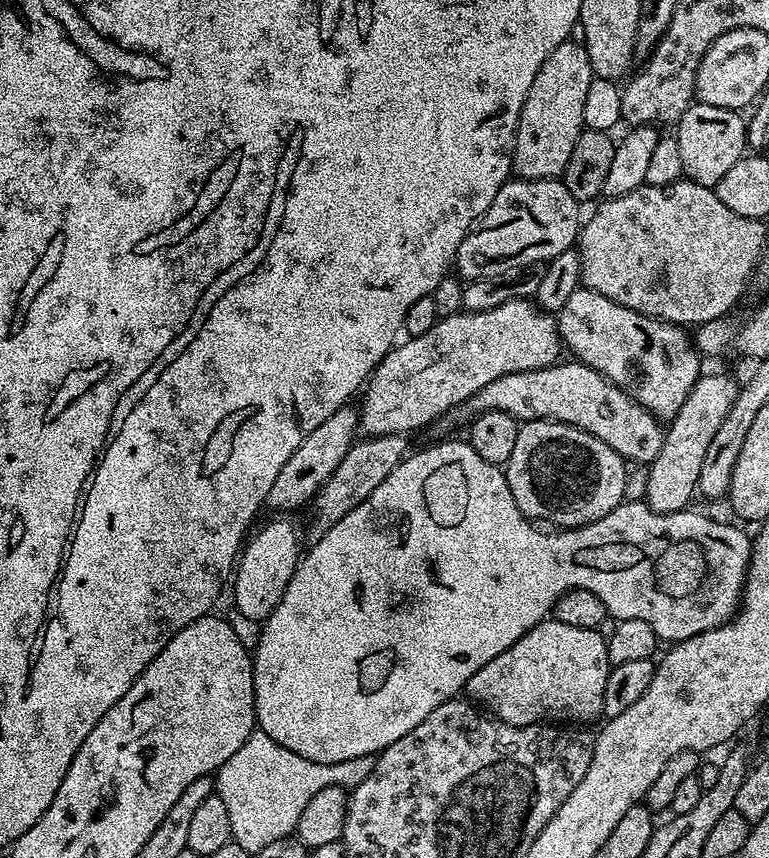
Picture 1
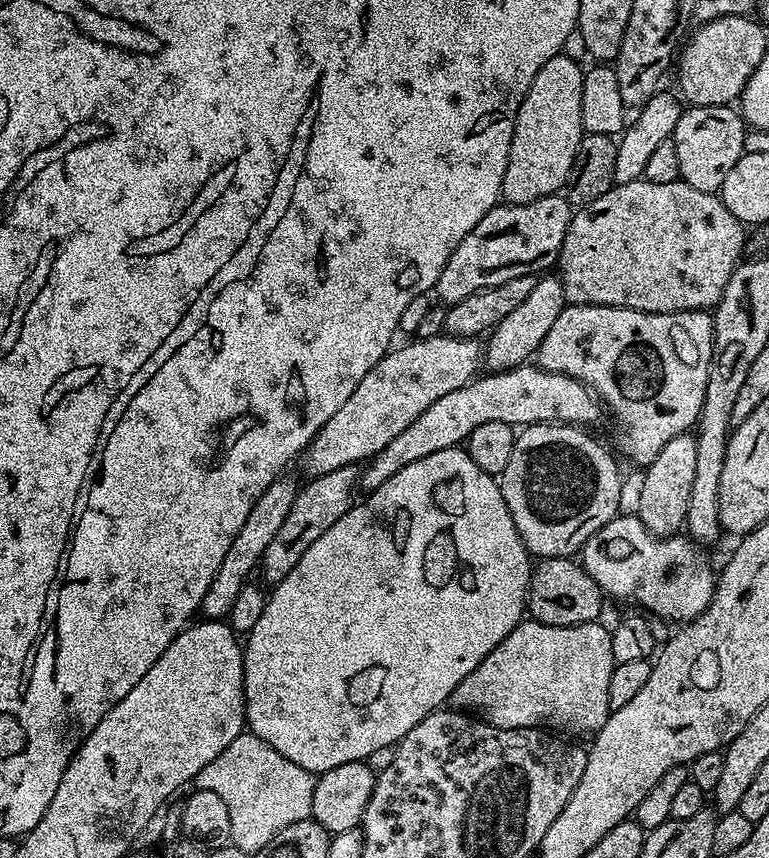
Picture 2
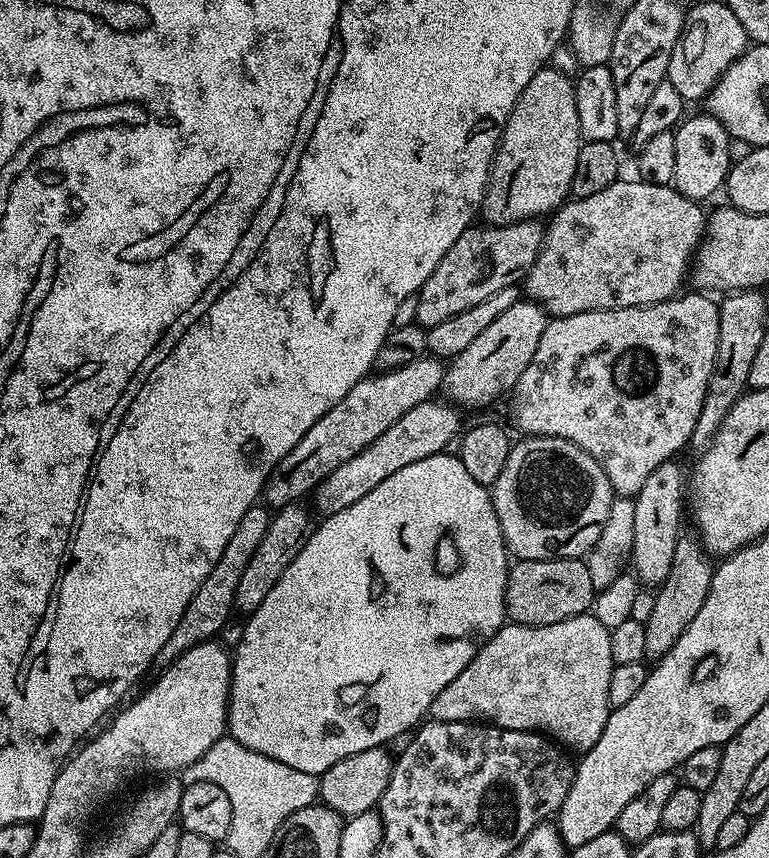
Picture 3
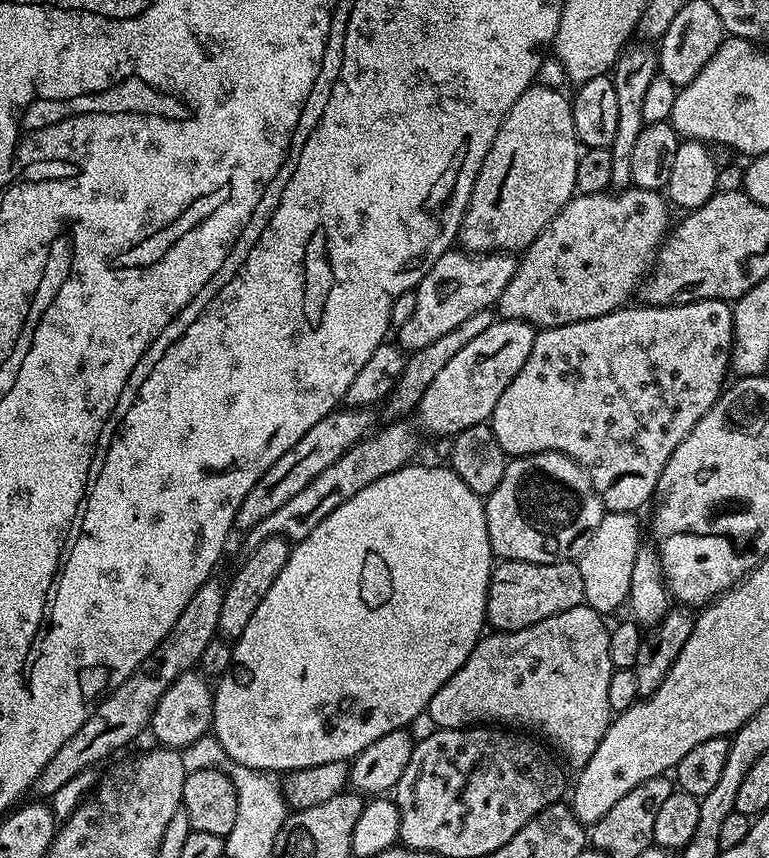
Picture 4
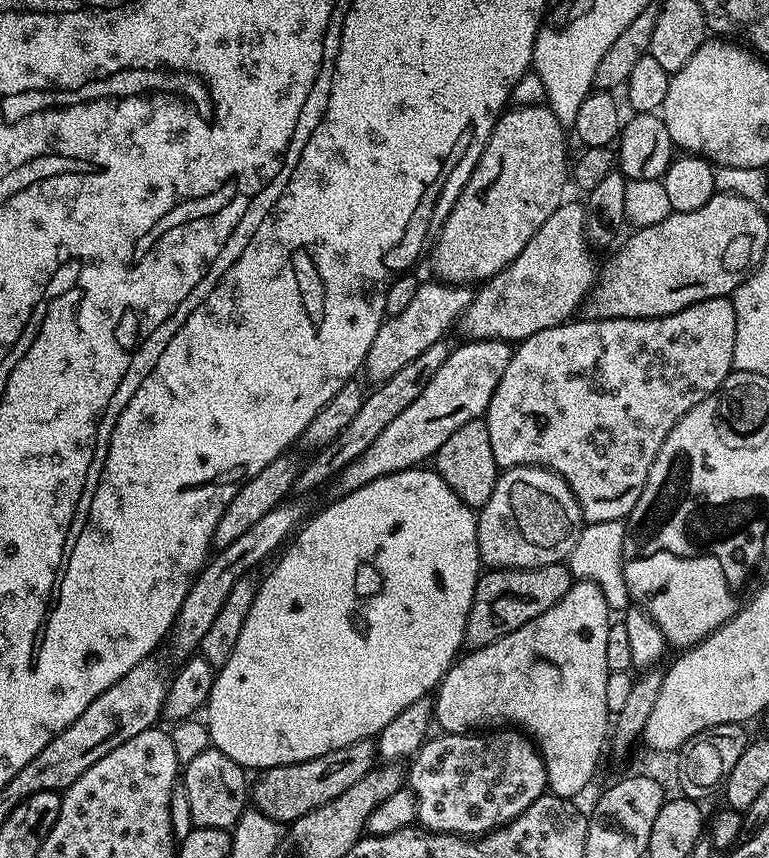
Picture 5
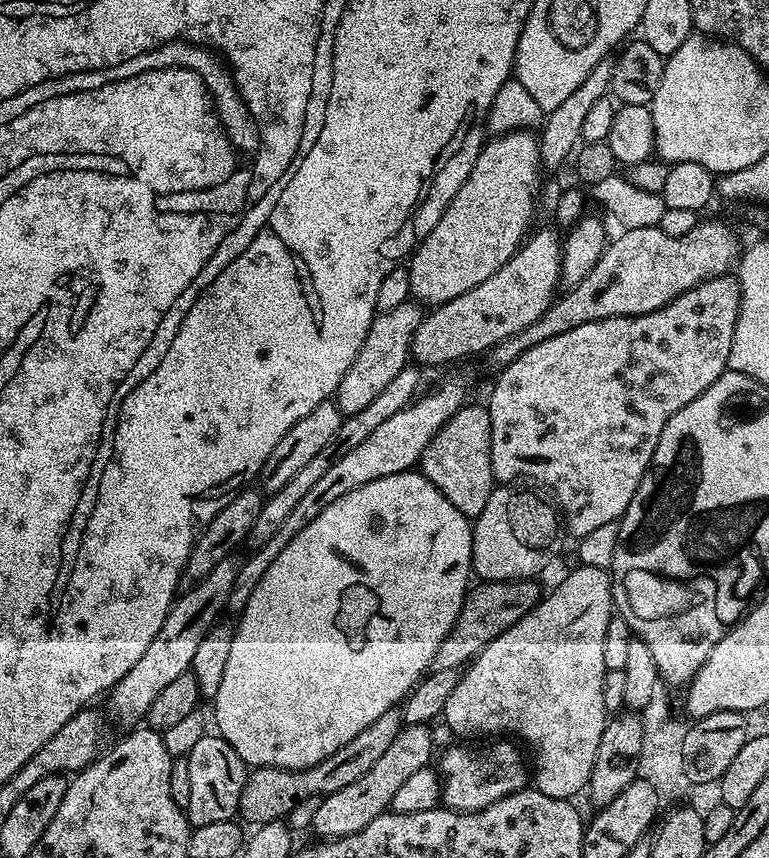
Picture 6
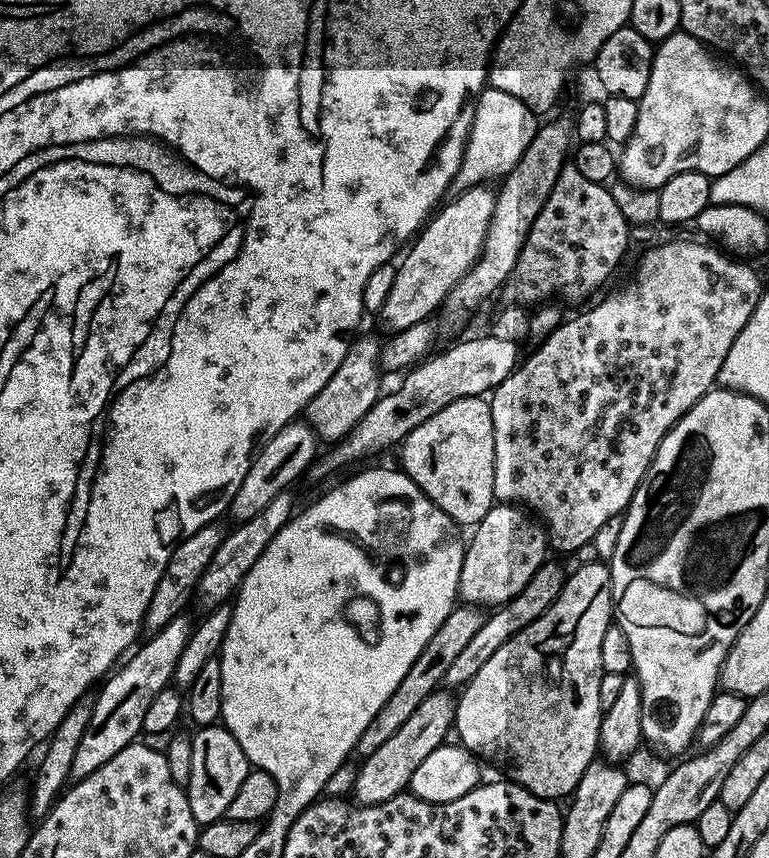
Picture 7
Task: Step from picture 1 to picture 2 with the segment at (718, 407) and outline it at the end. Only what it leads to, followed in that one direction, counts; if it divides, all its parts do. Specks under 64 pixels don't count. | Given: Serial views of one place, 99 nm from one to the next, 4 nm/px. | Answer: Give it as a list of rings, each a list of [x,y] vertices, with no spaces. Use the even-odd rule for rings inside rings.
[[[685,434],[670,438],[666,446],[658,453],[658,458],[643,469],[645,482],[639,496],[639,507],[636,515],[644,524],[647,532],[658,537],[677,535],[684,528],[686,506],[690,506],[690,489],[694,482],[694,469],[698,459],[695,435]]]

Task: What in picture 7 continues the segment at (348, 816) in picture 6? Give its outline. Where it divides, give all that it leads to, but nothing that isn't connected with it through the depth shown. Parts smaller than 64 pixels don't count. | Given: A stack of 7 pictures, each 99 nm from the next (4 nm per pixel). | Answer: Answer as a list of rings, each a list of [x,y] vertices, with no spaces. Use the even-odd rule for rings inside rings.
[[[437,690],[427,696],[410,714],[410,718],[383,746],[378,746],[374,754],[363,757],[356,769],[356,781],[354,781],[351,795],[355,803],[377,804],[394,798],[400,792],[407,789],[410,782],[410,774],[418,770],[418,765],[428,757],[432,751],[438,750],[438,746],[444,743],[446,730],[450,730],[456,723],[457,697],[448,690]]]

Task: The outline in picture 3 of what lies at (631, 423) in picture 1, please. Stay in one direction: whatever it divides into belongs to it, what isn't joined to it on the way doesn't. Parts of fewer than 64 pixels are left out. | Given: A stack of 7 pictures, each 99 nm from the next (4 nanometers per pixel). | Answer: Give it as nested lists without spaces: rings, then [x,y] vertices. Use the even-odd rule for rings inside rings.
[[[433,398],[426,402],[418,402],[390,426],[390,430],[384,431],[379,438],[374,438],[370,446],[366,446],[350,462],[342,462],[338,470],[334,470],[323,482],[316,487],[314,499],[316,499],[315,511],[321,517],[333,516],[338,510],[346,510],[346,506],[354,506],[358,498],[363,498],[390,478],[390,474],[411,466],[413,462],[422,462],[422,458],[430,458],[434,454],[445,451],[448,443],[455,441],[461,435],[459,407],[445,402],[440,398]]]

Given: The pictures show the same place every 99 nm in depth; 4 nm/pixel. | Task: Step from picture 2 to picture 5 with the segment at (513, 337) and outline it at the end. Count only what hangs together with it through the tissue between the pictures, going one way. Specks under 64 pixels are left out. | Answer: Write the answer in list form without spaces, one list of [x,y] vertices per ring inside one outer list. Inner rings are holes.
[[[468,340],[456,344],[452,353],[442,362],[442,370],[426,382],[426,390],[398,414],[398,418],[370,442],[367,450],[362,450],[350,466],[340,471],[338,477],[341,493],[353,492],[386,474],[401,472],[407,468],[415,468],[431,461],[436,451],[458,430],[458,426],[466,426],[466,422],[481,419],[490,406],[490,398],[494,398],[494,390],[498,390],[498,382],[502,382],[502,374],[506,374],[506,366],[510,366],[513,345],[506,340]]]

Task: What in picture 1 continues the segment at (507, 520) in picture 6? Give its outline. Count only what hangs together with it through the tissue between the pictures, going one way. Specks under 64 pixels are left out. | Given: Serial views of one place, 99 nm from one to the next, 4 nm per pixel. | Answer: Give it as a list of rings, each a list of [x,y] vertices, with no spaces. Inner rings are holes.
[[[530,420],[521,423],[518,442],[514,442],[514,454],[510,454],[504,468],[510,494],[514,494],[514,502],[518,502],[518,510],[522,510],[522,514],[533,522],[543,522],[560,530],[581,528],[583,524],[610,514],[610,510],[614,510],[624,500],[628,474],[626,462],[617,452],[610,450],[606,442],[569,424],[559,424],[557,420]]]

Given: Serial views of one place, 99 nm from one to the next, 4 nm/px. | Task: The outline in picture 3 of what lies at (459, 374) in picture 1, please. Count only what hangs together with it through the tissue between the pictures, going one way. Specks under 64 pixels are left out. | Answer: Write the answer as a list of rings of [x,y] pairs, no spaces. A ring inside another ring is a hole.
[[[426,354],[420,360],[410,362],[401,368],[395,368],[389,372],[369,374],[359,380],[306,434],[302,434],[302,442],[286,454],[280,463],[272,469],[271,477],[264,485],[262,500],[265,505],[279,510],[288,504],[303,501],[303,496],[315,493],[316,487],[323,482],[342,462],[350,462],[354,454],[358,454],[374,438],[379,438],[406,410],[418,406],[418,402],[426,402],[433,399],[441,391],[444,382],[445,365],[437,357]],[[273,504],[273,505],[272,505]]]

